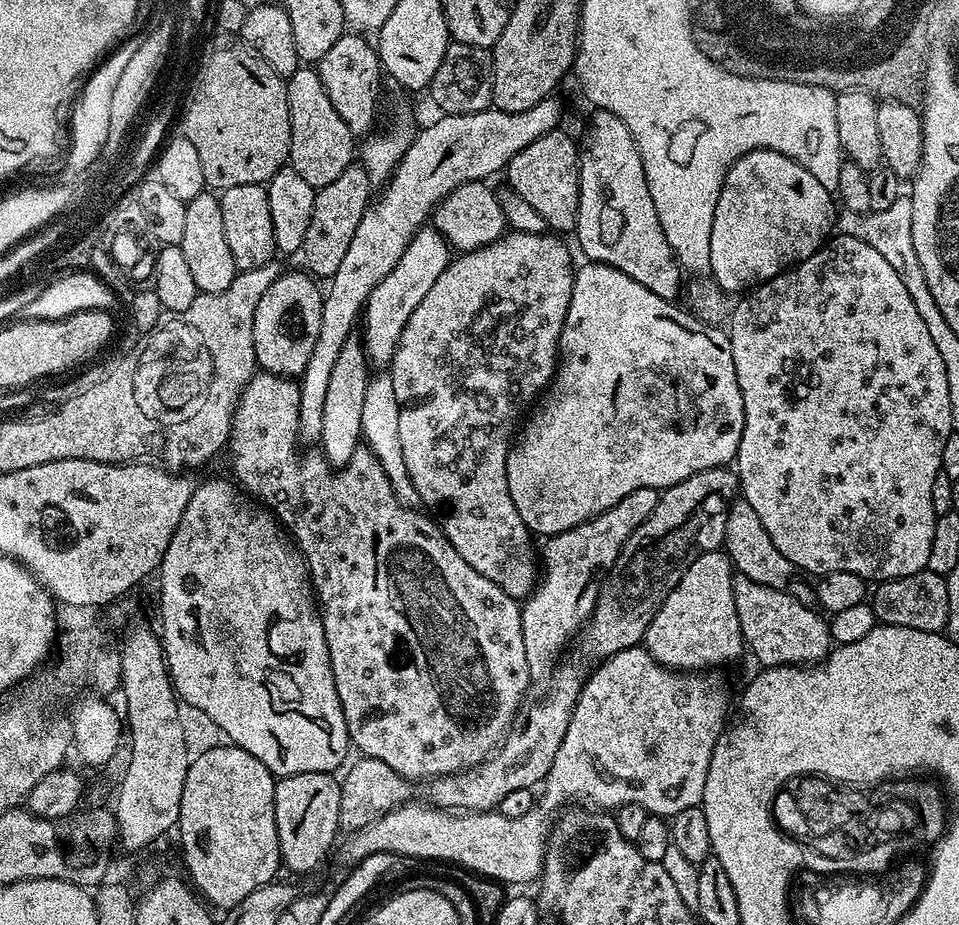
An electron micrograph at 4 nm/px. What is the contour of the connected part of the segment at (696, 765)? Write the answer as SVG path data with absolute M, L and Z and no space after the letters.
M643 646L622 650L608 657L585 682L562 738L562 746L558 746L558 754L554 754L554 766L550 766L544 775L544 793L539 793L530 814L522 814L522 818L506 818L499 810L453 814L427 803L409 802L379 816L370 822L370 826L351 833L347 837L348 841L339 845L340 860L345 864L345 869L351 870L375 852L391 852L420 860L453 860L468 868L464 870L471 870L505 885L528 884L531 880L533 883L540 879L554 817L565 807L563 804L567 800L589 800L592 803L589 805L600 810L615 810L633 804L661 818L670 818L682 810L697 807L704 799L710 758L726 727L724 719L728 716L728 688L723 678L716 675L720 674L666 668Z

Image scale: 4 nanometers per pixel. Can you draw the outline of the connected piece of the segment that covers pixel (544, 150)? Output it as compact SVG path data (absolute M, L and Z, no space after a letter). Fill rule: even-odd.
M563 130L542 134L542 138L538 138L538 142L530 142L530 146L526 146L526 150L518 150L518 154L514 154L514 158L506 169L507 176L507 187L522 194L522 198L526 198L526 202L530 202L530 206L534 206L534 210L538 210L538 214L542 214L545 225L553 233L575 233L578 222L578 202L580 201L580 154L575 139L571 140Z

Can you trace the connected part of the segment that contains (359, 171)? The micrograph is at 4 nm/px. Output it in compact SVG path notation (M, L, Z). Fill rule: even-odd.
M354 162L346 170L342 170L342 174L338 174L338 178L330 182L330 186L317 191L314 214L310 214L310 226L306 230L306 242L302 249L305 264L303 267L313 277L330 278L336 273L346 249L350 246L350 238L354 238L354 230L358 230L358 222L362 222L373 196L372 179L368 177L364 165L359 162Z

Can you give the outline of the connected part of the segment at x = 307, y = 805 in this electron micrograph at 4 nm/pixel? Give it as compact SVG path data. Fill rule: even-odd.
M331 772L282 776L276 782L276 825L280 859L292 872L312 872L328 856L342 829L338 818L340 780Z

